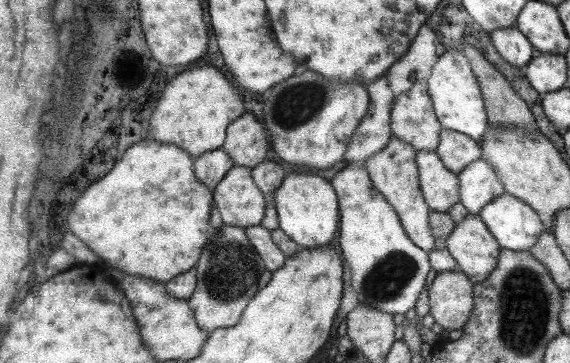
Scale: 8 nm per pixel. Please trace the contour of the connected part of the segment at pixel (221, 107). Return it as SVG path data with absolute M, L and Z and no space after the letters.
M208 65L180 73L168 83L152 115L150 133L154 141L176 145L197 159L204 153L223 148L229 126L242 115L244 101L236 87L220 69Z

